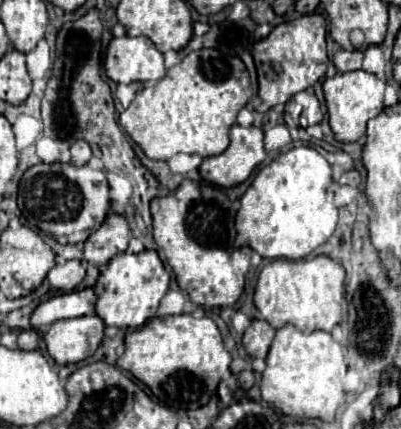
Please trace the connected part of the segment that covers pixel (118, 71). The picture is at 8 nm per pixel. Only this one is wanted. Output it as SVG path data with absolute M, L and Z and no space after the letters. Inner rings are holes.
M148 37L112 39L104 55L104 71L116 83L158 81L166 75L164 57Z

